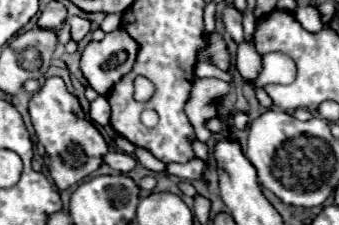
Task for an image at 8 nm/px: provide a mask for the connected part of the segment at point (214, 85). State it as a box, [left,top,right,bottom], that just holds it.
[185,79,231,136]

